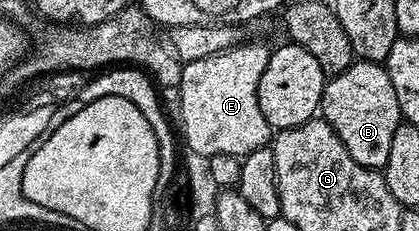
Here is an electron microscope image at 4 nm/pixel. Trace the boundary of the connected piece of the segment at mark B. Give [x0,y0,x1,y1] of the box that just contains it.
[321,59,401,170]

